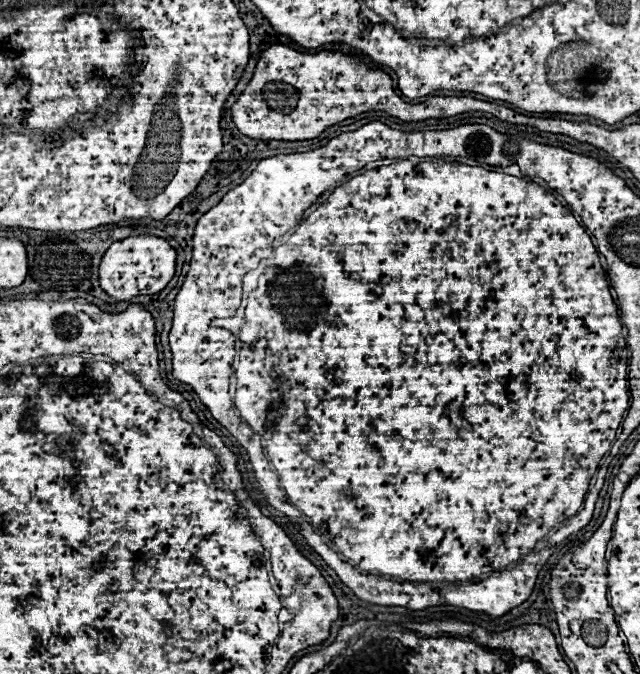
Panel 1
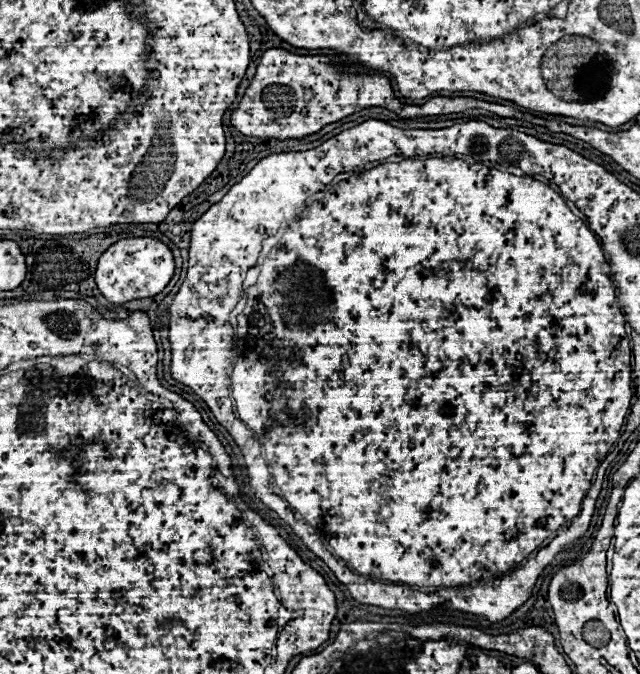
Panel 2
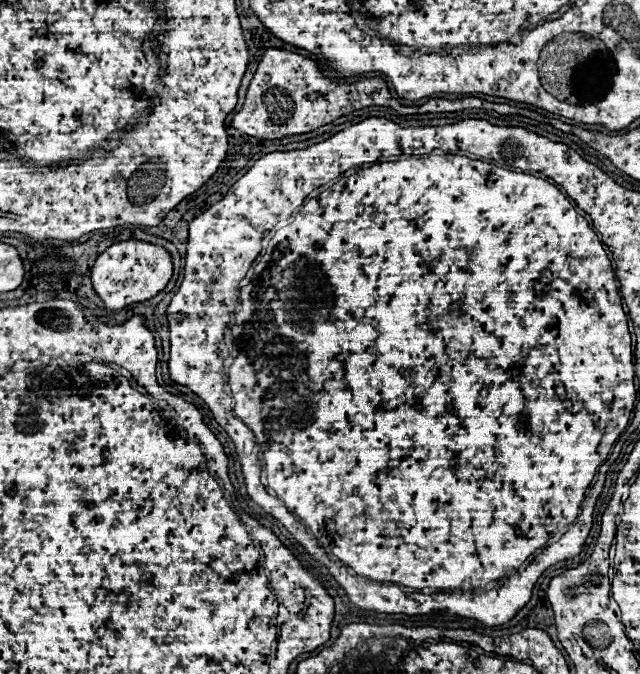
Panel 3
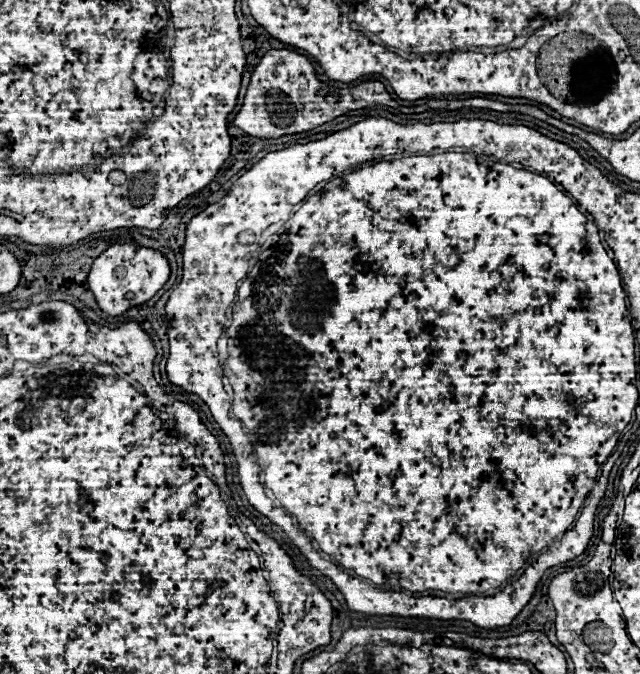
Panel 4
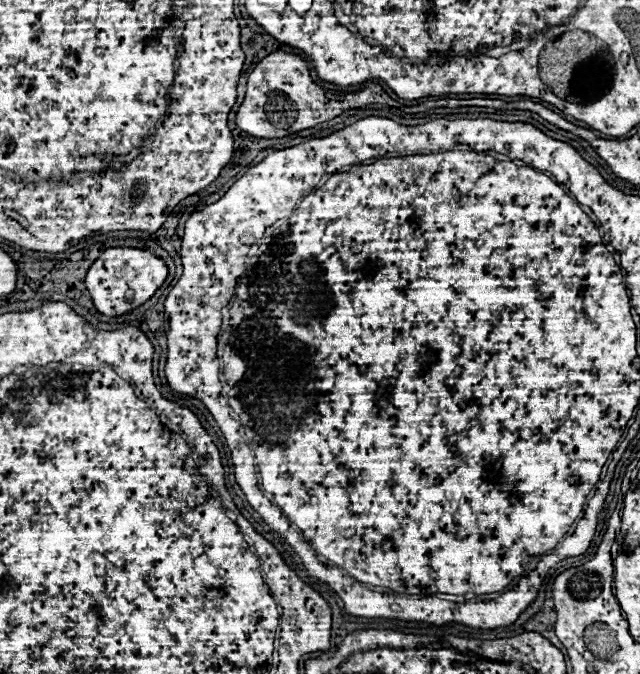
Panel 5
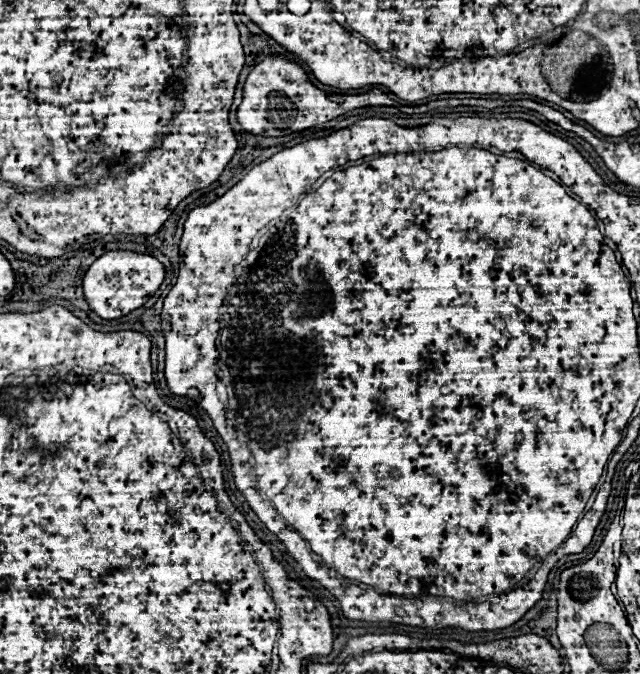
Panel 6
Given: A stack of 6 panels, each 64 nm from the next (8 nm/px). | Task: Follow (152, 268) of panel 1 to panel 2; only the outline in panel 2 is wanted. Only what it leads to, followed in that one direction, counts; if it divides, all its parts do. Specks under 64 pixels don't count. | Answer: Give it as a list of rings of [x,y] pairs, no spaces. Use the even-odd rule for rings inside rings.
[[[126,238],[112,244],[96,264],[96,286],[112,304],[152,298],[162,292],[174,274],[172,250],[154,238]]]

